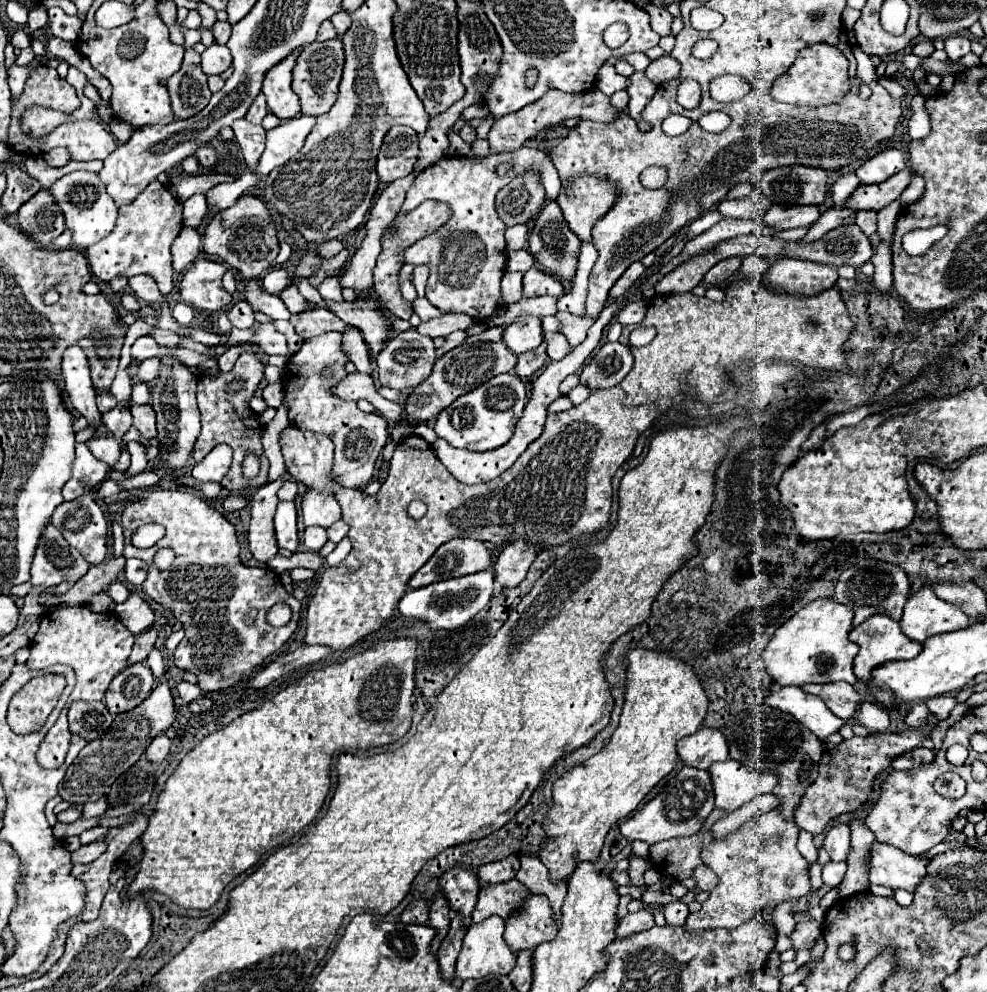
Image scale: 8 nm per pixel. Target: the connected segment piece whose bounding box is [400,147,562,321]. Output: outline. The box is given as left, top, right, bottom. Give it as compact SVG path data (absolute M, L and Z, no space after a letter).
M522 147L512 153L488 155L486 159L478 161L472 157L448 157L440 159L436 165L428 167L420 173L412 187L406 193L406 201L400 213L416 209L422 201L444 201L452 209L452 219L430 237L416 241L412 247L404 251L406 263L428 263L430 265L430 279L426 285L426 299L444 313L466 313L474 321L486 321L492 317L500 307L504 307L500 279L506 273L504 261L504 229L502 219L494 209L496 193L510 183L510 175L500 177L496 167L500 163L510 163L512 173L526 171L528 167L542 173L542 185L546 189L546 199L556 199L562 187L558 171L550 157L538 149Z

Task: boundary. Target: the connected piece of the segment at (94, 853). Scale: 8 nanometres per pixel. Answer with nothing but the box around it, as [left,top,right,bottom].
[72,841,106,865]

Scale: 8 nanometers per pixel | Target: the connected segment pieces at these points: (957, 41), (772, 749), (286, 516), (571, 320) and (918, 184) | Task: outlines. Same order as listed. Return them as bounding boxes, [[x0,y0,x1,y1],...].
[[944,37,970,61],[722,705,824,817],[274,503,298,553],[556,313,594,347],[900,173,924,207]]

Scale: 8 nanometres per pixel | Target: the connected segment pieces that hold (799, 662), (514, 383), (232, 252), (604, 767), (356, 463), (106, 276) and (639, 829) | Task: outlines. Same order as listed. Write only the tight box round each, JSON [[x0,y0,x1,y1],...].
[[764,599,858,685],[434,373,526,451],[204,195,280,279],[538,649,708,885],[284,333,388,489],[86,181,182,295],[620,765,714,845]]

